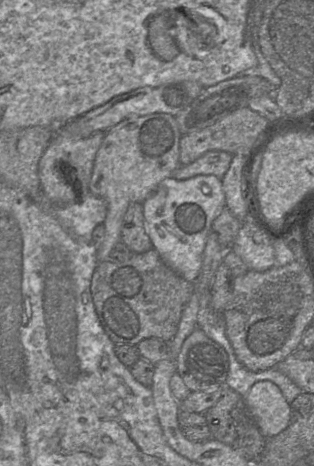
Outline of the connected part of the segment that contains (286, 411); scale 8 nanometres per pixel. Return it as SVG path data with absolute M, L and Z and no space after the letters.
M270 381L255 383L243 397L249 414L266 439L278 435L293 421L290 404Z

